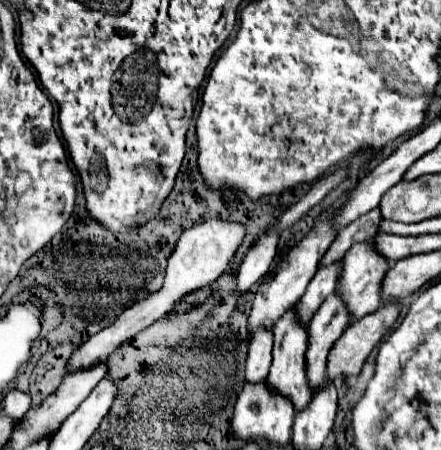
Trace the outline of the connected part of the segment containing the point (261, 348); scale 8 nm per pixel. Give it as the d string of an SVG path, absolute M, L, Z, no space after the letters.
M259 326L249 344L247 358L247 380L263 380L269 374L271 366L271 348L273 348L273 332L269 328Z

